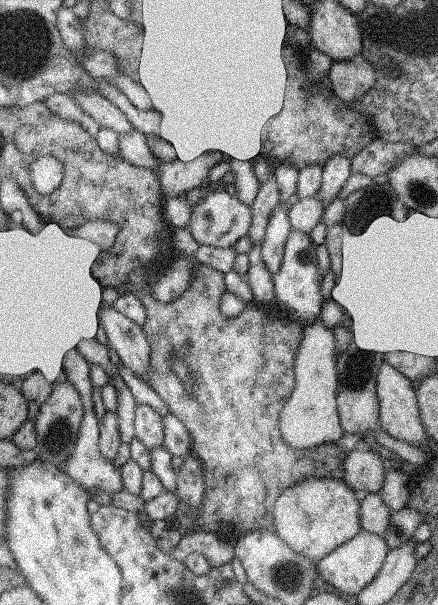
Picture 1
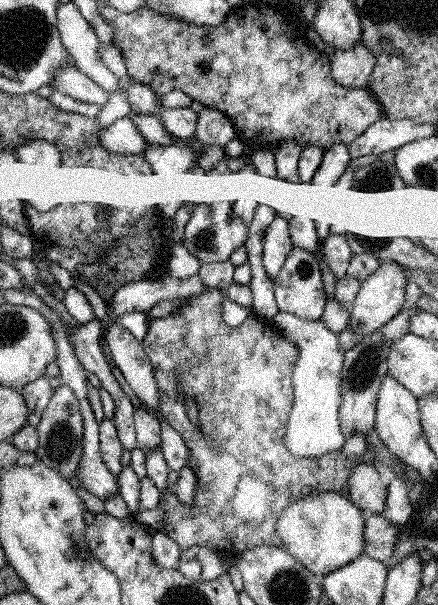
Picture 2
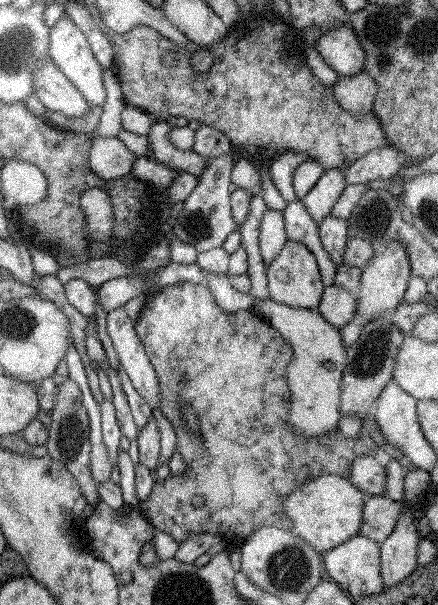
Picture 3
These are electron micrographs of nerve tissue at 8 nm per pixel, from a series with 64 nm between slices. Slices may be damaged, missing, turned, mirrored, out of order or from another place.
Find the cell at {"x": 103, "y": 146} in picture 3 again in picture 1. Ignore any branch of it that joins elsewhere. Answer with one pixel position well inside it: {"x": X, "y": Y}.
{"x": 132, "y": 148}

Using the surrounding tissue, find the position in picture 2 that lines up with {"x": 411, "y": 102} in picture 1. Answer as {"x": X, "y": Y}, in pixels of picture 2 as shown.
{"x": 411, "y": 81}

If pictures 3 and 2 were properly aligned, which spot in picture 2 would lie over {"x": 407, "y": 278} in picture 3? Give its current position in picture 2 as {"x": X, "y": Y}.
{"x": 406, "y": 286}

